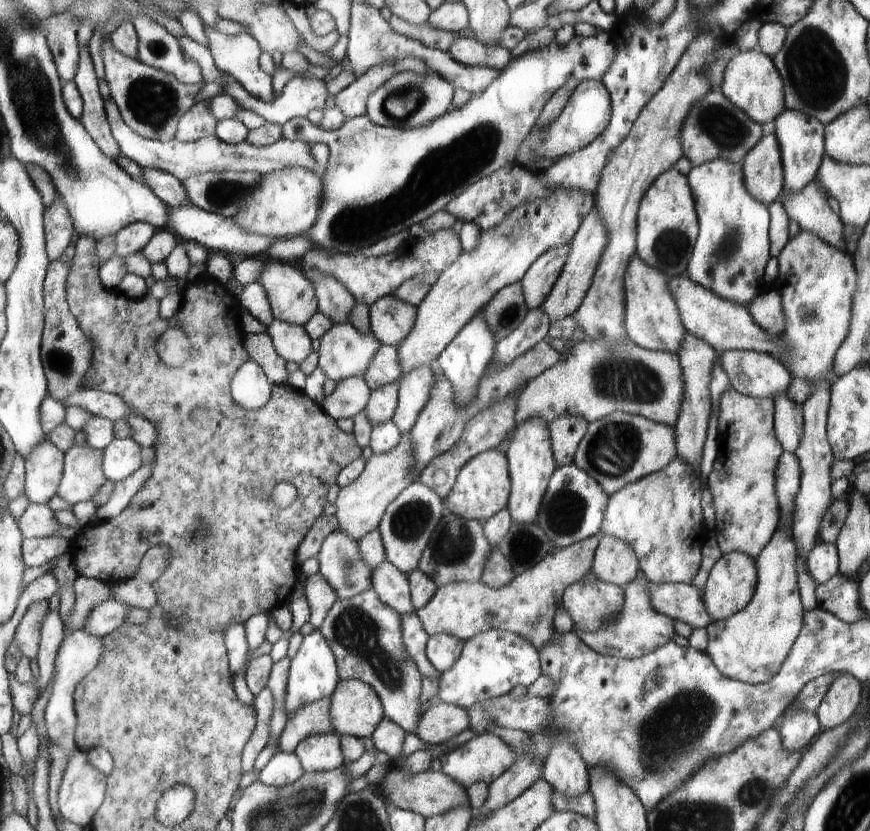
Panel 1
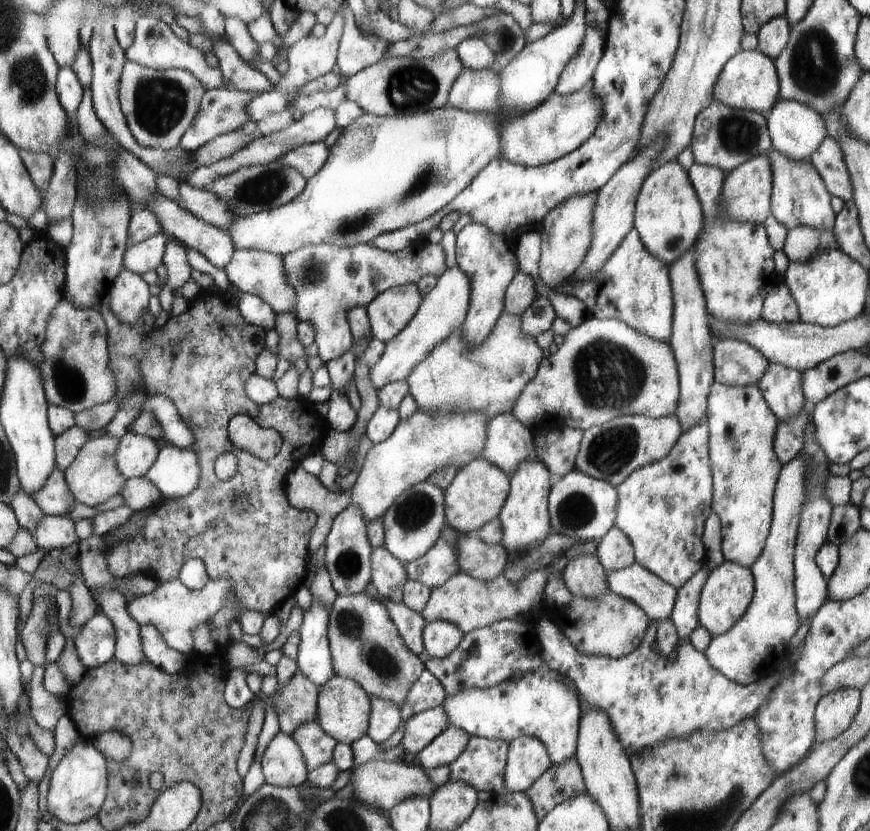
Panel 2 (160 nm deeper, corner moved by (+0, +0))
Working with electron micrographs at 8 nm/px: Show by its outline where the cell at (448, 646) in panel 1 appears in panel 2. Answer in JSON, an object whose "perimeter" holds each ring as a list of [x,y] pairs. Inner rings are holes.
{"perimeter":[[[445,620],[427,621],[422,635],[428,654],[437,659],[454,653],[466,636],[454,623]]]}

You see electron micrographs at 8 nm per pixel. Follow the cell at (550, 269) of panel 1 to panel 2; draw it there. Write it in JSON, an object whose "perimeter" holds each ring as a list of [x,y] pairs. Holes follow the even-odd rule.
{"perimeter":[[[598,191],[574,194],[544,215],[539,223],[541,257],[539,277],[552,289],[568,278],[580,266],[590,248],[593,235],[593,210]]]}

